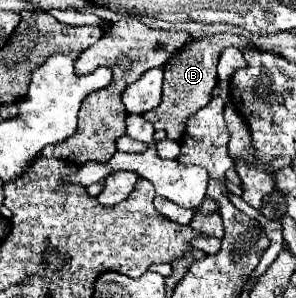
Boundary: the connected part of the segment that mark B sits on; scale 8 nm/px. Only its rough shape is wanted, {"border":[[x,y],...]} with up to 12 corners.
{"border":[[243,36],[191,40],[163,66],[155,130],[181,142],[207,106],[219,54],[251,46]]}

